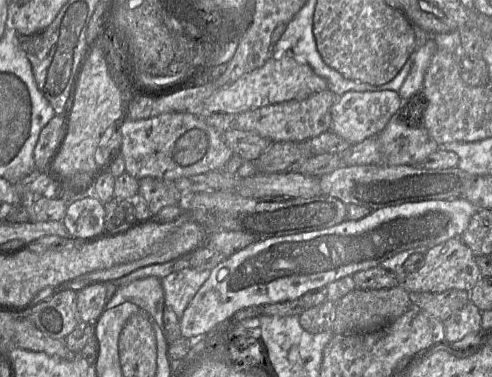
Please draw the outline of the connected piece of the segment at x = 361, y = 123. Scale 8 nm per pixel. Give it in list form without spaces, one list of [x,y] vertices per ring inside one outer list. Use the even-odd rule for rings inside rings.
[[[349,91],[339,96],[331,109],[332,123],[330,131],[343,138],[351,145],[366,138],[377,136],[398,113],[404,100],[396,91]]]

